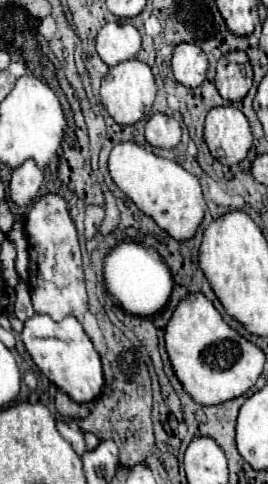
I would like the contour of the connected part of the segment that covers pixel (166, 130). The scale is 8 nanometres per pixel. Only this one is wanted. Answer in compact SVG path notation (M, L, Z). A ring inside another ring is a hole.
M153 114L145 126L145 138L155 148L175 148L181 140L181 126L167 114Z

